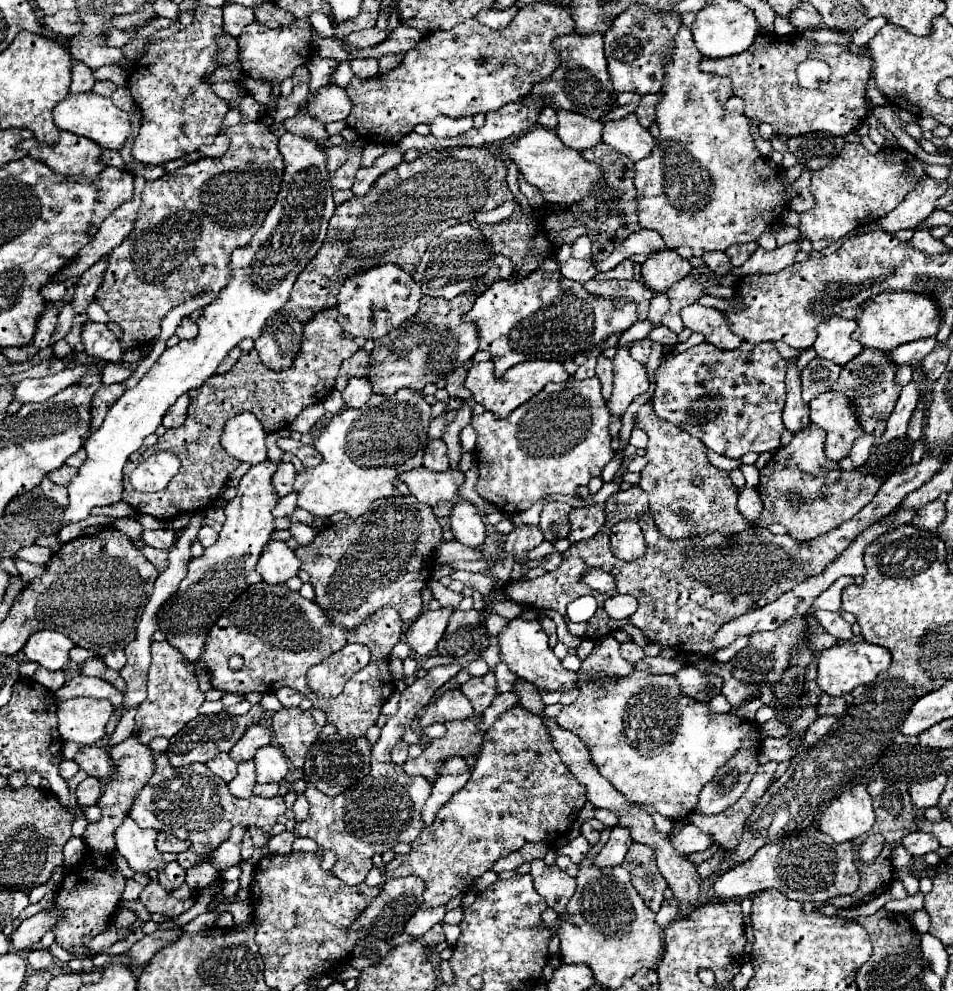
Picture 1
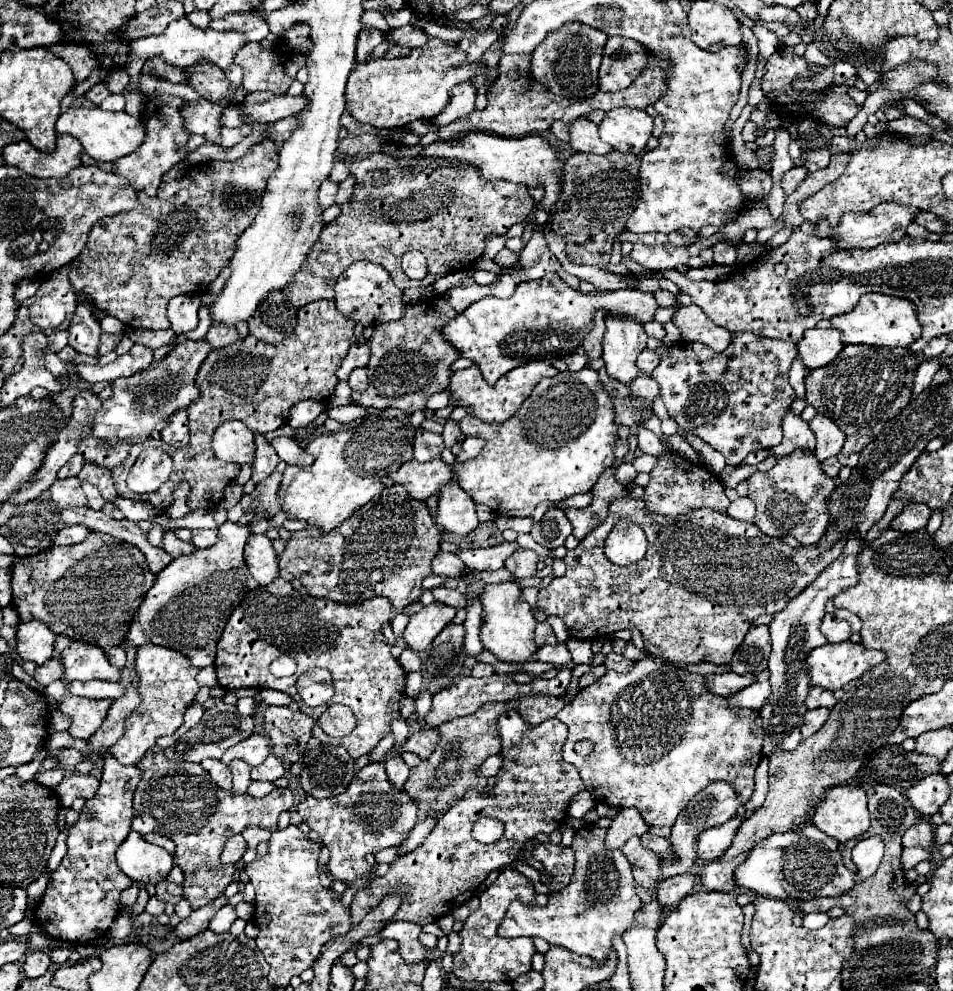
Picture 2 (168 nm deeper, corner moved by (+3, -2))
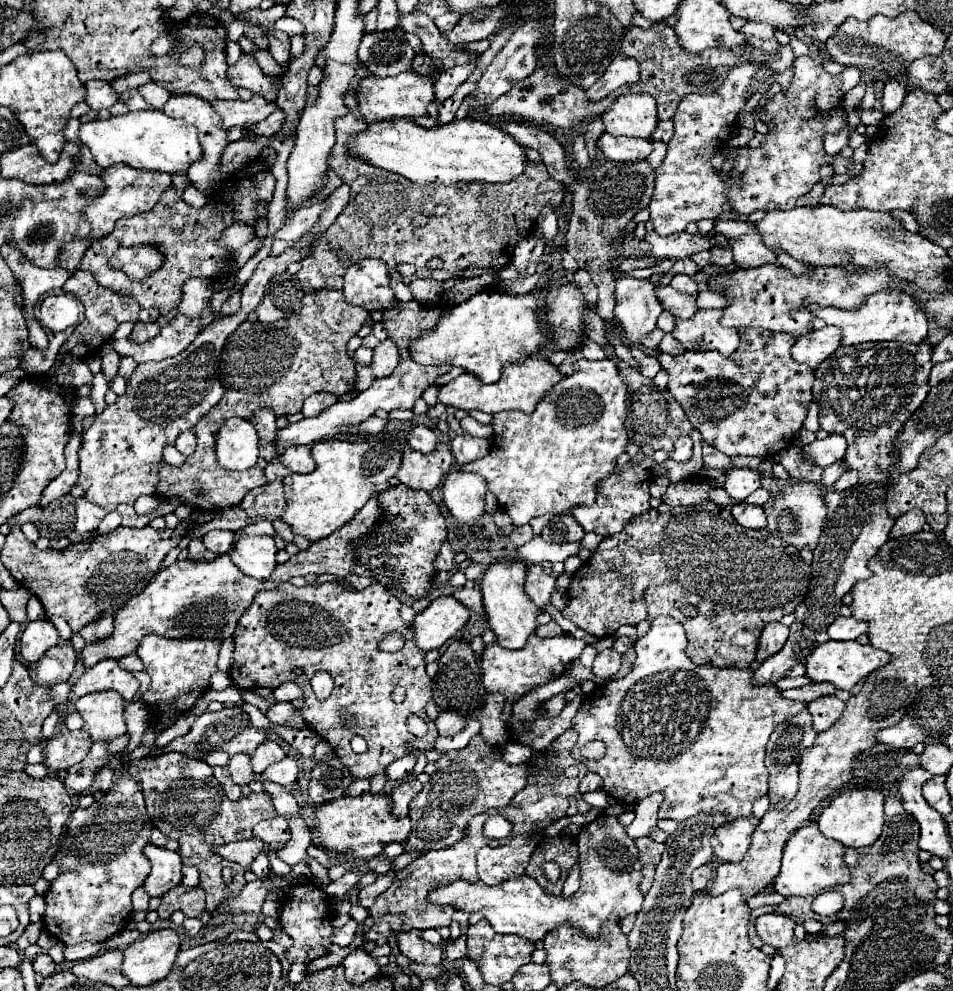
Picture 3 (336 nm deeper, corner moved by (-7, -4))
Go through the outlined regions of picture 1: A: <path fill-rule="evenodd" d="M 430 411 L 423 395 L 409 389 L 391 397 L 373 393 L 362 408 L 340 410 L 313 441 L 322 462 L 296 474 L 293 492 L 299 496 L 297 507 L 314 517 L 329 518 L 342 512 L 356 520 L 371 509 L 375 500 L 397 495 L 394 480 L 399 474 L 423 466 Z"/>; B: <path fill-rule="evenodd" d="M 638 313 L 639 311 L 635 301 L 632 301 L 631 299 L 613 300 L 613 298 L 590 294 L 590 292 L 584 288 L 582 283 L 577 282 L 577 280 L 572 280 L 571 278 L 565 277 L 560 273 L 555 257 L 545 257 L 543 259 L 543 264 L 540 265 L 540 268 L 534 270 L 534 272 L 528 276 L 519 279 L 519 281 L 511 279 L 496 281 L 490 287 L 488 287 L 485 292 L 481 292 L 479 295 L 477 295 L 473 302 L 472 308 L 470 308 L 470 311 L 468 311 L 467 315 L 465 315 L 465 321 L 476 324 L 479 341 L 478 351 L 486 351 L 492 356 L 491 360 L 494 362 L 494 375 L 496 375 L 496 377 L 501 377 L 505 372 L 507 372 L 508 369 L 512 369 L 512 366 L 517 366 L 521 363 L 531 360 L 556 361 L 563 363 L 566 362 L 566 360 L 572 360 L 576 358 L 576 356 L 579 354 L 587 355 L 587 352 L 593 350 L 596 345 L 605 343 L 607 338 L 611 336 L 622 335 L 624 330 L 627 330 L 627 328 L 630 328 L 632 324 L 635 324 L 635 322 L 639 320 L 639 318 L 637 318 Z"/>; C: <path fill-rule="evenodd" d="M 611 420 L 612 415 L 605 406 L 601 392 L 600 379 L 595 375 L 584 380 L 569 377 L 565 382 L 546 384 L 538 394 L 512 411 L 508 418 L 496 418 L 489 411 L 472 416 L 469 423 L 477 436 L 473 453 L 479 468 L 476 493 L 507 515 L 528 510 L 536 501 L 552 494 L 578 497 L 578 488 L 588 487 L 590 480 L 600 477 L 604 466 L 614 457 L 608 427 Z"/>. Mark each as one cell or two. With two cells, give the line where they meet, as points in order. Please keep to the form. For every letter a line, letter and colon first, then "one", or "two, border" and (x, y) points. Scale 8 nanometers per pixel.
A: one
B: one
C: one

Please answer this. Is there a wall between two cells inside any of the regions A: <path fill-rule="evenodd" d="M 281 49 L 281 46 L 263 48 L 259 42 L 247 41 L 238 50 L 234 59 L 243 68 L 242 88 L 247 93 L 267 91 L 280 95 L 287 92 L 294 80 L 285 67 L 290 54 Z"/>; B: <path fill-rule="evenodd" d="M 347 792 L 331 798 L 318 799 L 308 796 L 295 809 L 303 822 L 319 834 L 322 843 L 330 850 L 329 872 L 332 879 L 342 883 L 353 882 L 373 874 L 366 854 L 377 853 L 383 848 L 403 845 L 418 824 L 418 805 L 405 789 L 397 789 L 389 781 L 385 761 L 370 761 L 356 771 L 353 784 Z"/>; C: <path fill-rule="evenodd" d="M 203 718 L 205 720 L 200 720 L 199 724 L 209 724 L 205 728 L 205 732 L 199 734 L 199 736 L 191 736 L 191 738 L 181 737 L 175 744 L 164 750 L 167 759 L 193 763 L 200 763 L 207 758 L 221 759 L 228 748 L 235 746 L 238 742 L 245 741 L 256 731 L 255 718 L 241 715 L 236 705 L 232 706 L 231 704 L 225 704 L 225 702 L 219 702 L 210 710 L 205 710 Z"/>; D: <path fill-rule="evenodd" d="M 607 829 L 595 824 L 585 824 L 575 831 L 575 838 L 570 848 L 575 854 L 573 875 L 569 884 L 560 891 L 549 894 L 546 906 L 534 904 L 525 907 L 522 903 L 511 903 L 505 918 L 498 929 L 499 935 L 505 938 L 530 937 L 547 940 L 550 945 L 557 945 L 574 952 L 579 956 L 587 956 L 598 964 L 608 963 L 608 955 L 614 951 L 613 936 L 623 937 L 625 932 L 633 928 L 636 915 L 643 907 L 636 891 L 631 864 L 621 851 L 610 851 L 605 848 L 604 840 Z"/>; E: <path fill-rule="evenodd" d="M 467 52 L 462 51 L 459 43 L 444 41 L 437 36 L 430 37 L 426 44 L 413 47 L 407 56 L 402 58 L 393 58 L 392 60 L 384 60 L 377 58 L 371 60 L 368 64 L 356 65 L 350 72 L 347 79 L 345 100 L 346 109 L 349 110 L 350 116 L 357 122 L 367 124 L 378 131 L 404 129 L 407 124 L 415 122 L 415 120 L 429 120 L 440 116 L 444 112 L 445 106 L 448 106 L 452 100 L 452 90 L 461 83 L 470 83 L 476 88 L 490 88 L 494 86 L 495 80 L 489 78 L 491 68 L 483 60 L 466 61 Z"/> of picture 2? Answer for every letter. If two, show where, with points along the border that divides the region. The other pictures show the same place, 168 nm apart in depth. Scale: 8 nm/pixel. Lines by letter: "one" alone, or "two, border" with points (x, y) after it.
A: one
B: one
C: one
D: one
E: one

